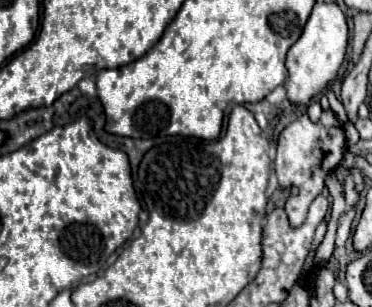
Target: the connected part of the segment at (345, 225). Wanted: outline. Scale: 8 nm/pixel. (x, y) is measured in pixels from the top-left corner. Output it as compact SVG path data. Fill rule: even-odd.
M347 210L347 212L341 216L339 226L337 226L337 248L339 248L339 246L345 246L345 240L349 238L353 216L355 216L355 210Z

